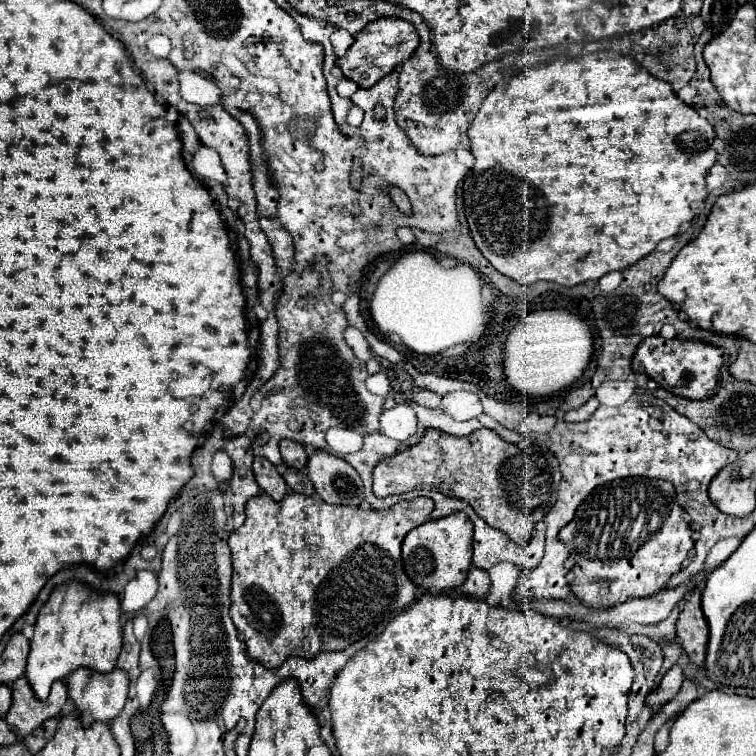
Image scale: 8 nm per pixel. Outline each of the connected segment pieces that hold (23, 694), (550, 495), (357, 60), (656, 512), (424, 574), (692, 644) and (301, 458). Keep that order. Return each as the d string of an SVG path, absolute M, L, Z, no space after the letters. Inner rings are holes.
M19 677L13 685L13 705L5 717L5 721L15 729L17 737L27 737L35 727L39 727L45 719L61 713L67 701L67 685L63 681L55 681L51 687L51 695L41 701L33 695L33 689L27 677Z
M427 429L419 443L397 451L391 457L381 459L373 467L373 493L377 497L387 495L399 495L413 489L427 489L427 491L439 491L443 495L463 499L467 501L475 513L485 519L493 529L503 531L509 539L517 543L527 543L535 523L551 509L551 505L557 501L557 485L561 481L559 473L559 461L555 455L539 445L531 447L519 447L513 443L503 441L493 433L491 429L479 429L477 433L471 433L469 437L453 437L439 429Z
M377 19L369 23L361 33L355 35L355 43L349 47L347 55L337 59L337 65L341 67L343 75L351 81L355 81L359 87L369 89L373 87L381 77L391 73L397 65L401 65L405 59L413 55L413 51L419 45L419 35L415 33L415 27L405 19Z
M627 477L615 479L597 487L579 507L573 517L561 531L559 539L565 541L571 557L575 559L573 565L573 581L571 591L573 595L583 601L585 607L591 609L605 609L619 603L625 603L635 597L651 597L659 589L667 585L671 575L675 575L687 553L693 547L689 523L683 517L683 509L675 499L675 489L669 481L661 479L645 479L645 477Z
M451 513L441 519L429 519L415 527L403 539L403 563L405 573L417 587L425 589L451 589L463 585L473 555L473 523L465 513Z
M693 589L687 597L689 599L685 601L683 611L679 613L679 619L677 619L677 637L687 657L691 659L691 663L695 663L697 667L705 667L709 625L701 609L701 589Z
M281 439L281 455L283 455L283 463L295 469L305 469L307 463L307 453L305 447L297 441L289 441L289 439Z

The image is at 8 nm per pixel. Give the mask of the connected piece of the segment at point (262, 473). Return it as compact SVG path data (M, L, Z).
M255 457L253 461L253 473L255 473L255 481L259 483L261 491L265 491L267 495L271 495L275 501L281 501L287 493L287 485L283 481L283 477L279 475L277 467L265 459L265 457Z

